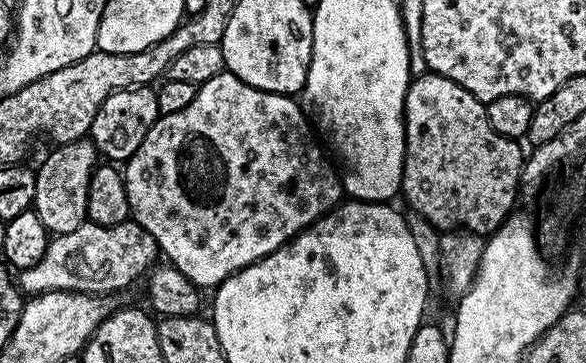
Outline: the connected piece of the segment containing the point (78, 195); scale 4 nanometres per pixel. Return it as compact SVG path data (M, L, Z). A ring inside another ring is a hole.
M92 141L66 142L58 145L45 158L42 166L36 167L37 183L32 209L37 211L50 235L75 232L87 220L87 196L91 176L99 165L97 147Z

